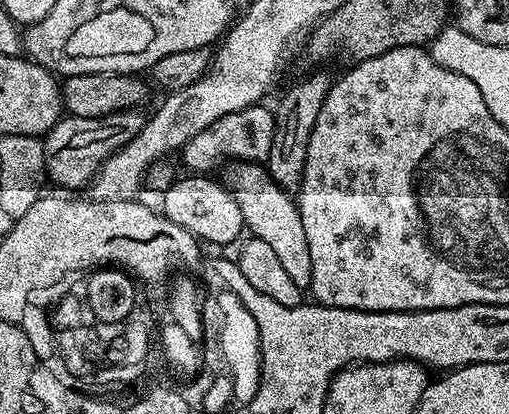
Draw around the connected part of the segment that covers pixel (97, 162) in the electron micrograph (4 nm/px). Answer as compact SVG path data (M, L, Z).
M139 109L123 110L120 114L111 114L105 118L73 118L71 116L61 117L54 129L49 130L44 143L44 169L49 179L53 178L60 186L65 186L65 191L76 192L79 186L87 187L95 178L96 173L103 166L112 154L126 145L130 140L134 140L134 136L138 136L138 132L146 121L145 115L140 115Z

